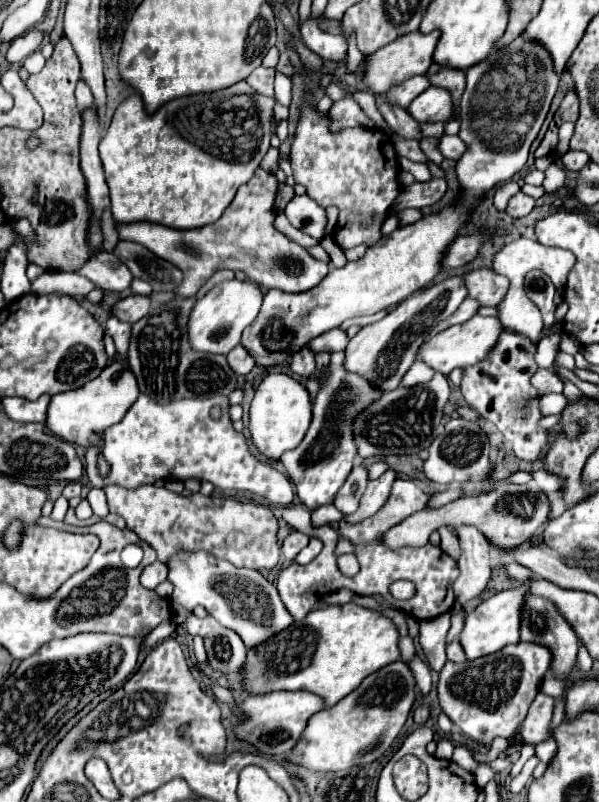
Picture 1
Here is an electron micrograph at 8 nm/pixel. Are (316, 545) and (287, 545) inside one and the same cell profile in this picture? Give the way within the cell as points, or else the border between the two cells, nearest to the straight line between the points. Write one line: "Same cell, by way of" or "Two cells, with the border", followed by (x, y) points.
Two cells, with the border (293, 561), (293, 559), (309, 544), (310, 537)

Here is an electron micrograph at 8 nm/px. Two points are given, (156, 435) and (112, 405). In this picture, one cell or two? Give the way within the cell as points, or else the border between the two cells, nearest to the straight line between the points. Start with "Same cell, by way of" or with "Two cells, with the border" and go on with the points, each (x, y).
Two cells, with the border (86, 448), (99, 443), (101, 437), (103, 437), (103, 431), (120, 422), (130, 409), (130, 406), (138, 400), (141, 393)

